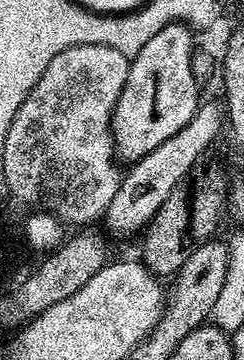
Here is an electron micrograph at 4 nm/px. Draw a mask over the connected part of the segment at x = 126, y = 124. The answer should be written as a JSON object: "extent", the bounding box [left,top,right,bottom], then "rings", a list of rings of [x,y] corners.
{"extent":[111,24,199,162],"rings":[[[187,24],[163,26],[163,30],[159,30],[159,34],[149,39],[147,46],[143,46],[143,50],[139,50],[139,54],[130,59],[127,82],[123,84],[123,90],[119,94],[119,102],[113,107],[111,125],[113,146],[122,161],[125,159],[125,162],[132,162],[151,154],[151,150],[155,150],[155,146],[162,142],[167,142],[171,134],[179,134],[179,130],[183,130],[183,126],[187,126],[187,122],[191,122],[191,118],[197,113],[199,85],[192,72],[192,54],[195,49],[193,36],[194,29]]]}

